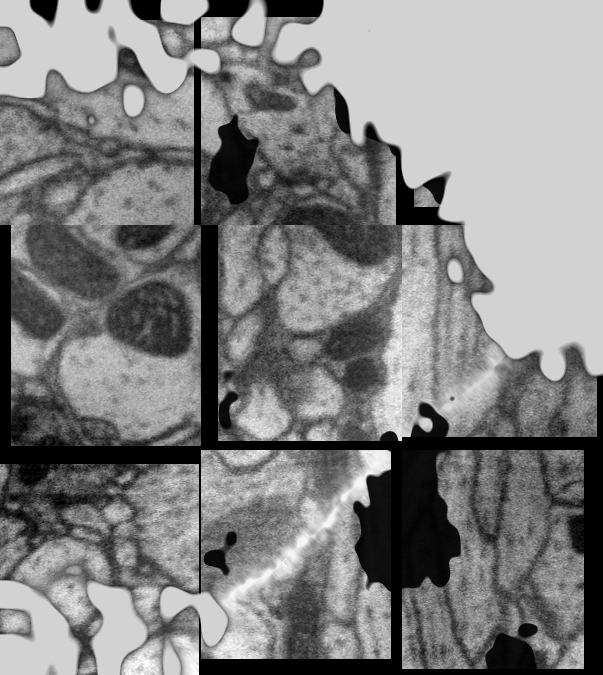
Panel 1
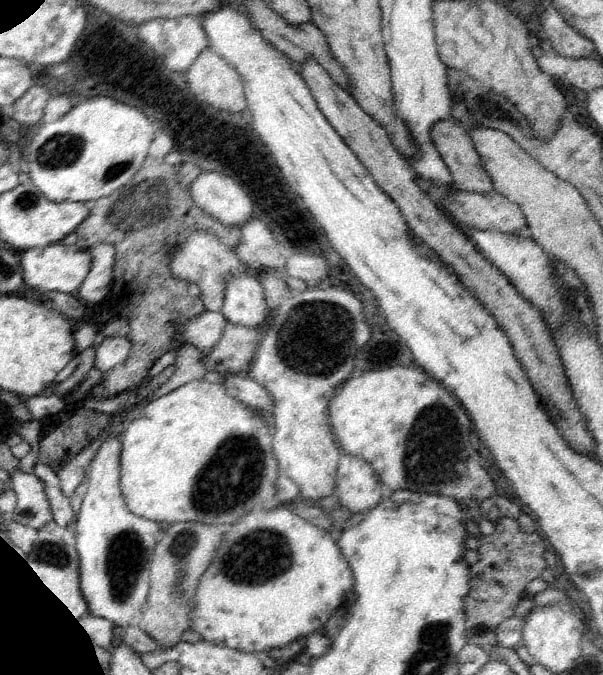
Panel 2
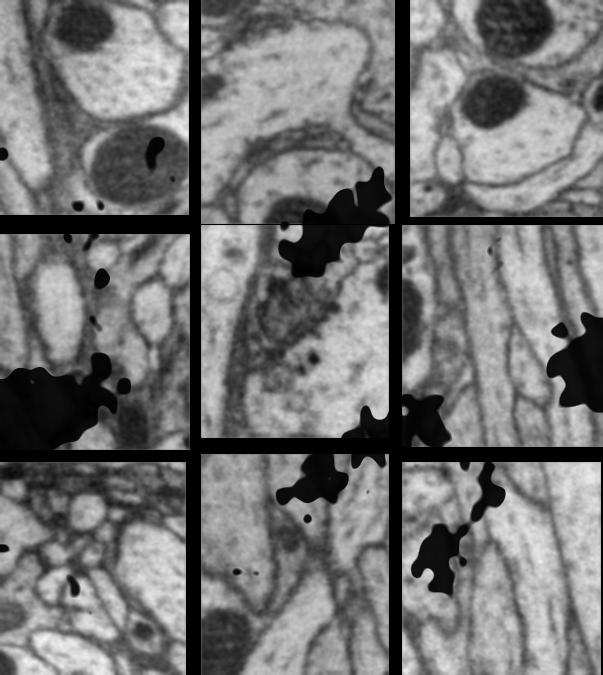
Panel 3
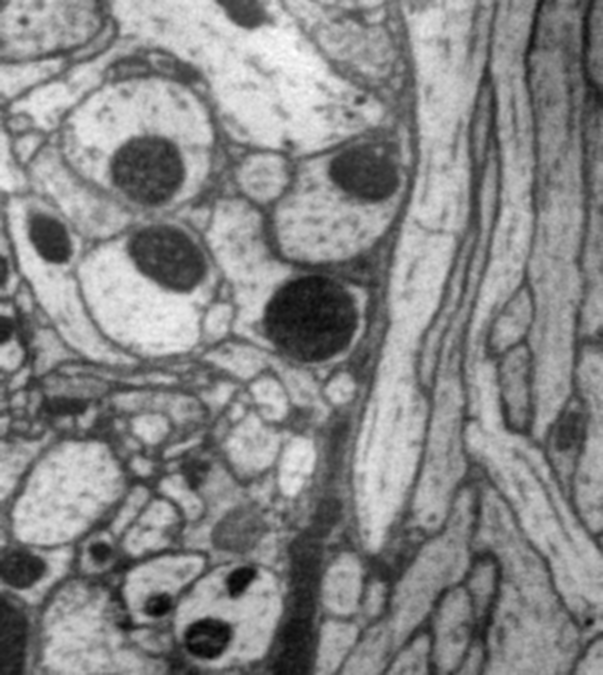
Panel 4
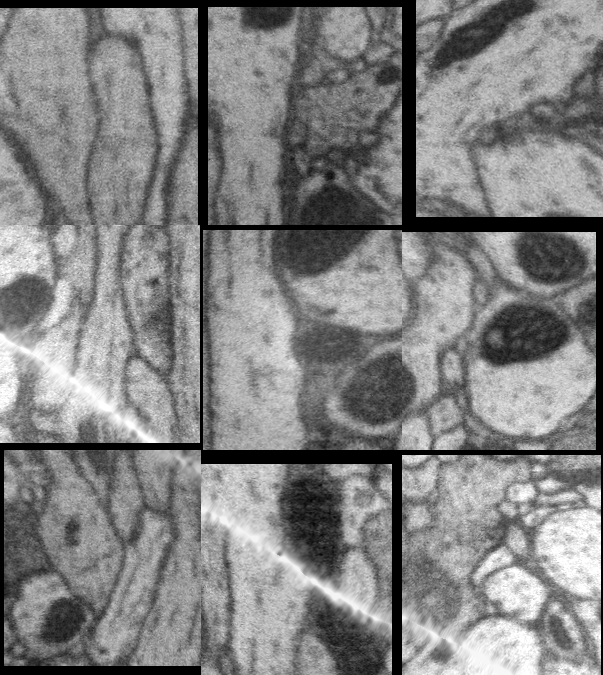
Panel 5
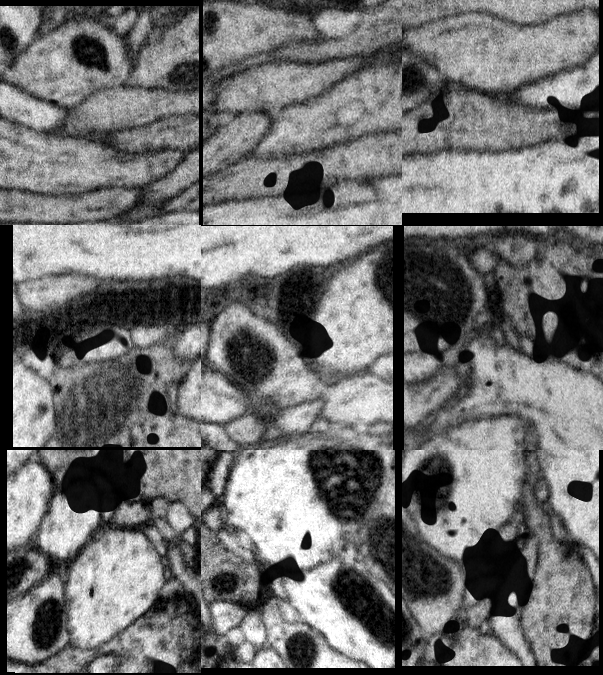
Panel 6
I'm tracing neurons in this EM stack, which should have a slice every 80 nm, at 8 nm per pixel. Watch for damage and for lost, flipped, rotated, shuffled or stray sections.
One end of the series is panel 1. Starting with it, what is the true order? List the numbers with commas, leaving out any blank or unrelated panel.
1, 6, 5, 2, 4, 3

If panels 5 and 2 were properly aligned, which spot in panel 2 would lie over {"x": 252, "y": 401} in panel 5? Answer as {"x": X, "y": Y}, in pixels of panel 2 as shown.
{"x": 410, "y": 284}

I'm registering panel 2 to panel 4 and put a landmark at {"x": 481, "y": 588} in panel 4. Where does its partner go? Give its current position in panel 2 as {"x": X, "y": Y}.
{"x": 316, "y": 5}

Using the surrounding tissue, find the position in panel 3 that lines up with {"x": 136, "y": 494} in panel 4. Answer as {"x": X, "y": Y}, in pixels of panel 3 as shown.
{"x": 106, "y": 576}

